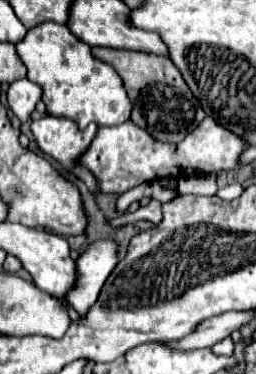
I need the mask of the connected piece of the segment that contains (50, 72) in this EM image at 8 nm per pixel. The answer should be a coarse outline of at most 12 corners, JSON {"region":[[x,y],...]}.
{"region":[[66,25],[16,49],[48,115],[114,127],[132,103]]}

